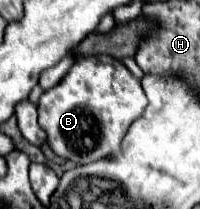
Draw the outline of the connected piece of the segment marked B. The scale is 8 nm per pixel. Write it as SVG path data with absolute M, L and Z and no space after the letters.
M86 56L76 60L76 64L70 68L70 72L62 78L60 84L46 90L40 96L38 102L38 122L48 134L48 146L52 152L64 160L74 162L76 166L90 164L96 160L102 160L114 152L120 152L120 142L128 130L128 126L144 112L148 100L140 86L140 82L128 72L128 68L118 60L112 60L112 64L100 64L96 56Z

